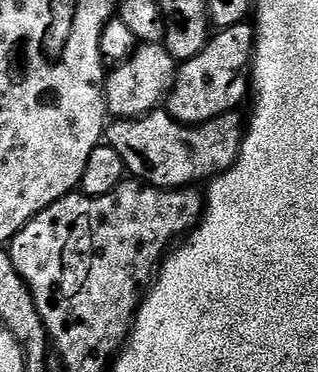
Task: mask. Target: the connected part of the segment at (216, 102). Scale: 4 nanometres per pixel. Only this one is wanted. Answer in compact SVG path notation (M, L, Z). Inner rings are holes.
M244 22L216 31L207 45L192 60L178 65L175 87L166 101L166 111L182 124L204 124L222 112L240 107L243 95L249 92L249 69L253 64L253 28Z

